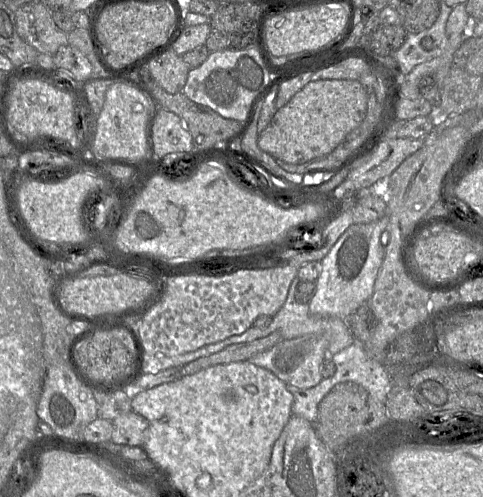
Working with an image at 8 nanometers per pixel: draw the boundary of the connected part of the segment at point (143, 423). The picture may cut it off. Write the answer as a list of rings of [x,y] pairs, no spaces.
[[[130,411],[117,416],[113,421],[111,442],[119,445],[141,446],[148,422],[141,415]]]

